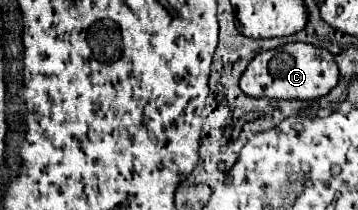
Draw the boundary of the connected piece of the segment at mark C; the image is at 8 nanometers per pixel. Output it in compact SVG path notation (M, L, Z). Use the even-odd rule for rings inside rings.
M285 44L257 54L241 76L241 90L251 98L271 100L315 100L325 96L339 80L333 54L313 44Z

